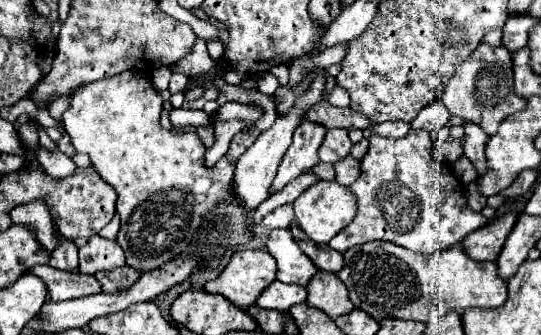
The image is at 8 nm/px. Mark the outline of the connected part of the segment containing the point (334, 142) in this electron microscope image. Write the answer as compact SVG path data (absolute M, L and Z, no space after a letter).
M333 128L325 134L325 140L319 148L319 158L321 162L329 162L329 164L335 164L339 160L343 160L349 150L351 150L351 140L347 136L347 130L343 128Z

